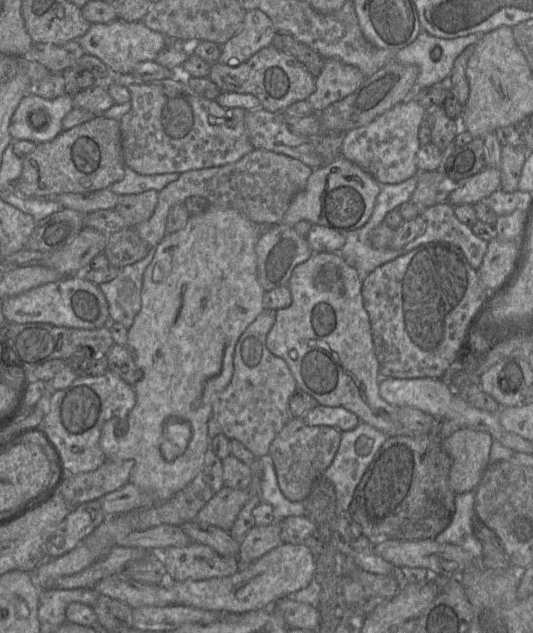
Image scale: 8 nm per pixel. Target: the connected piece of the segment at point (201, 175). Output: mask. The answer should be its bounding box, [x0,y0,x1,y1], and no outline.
[133,149,312,247]

